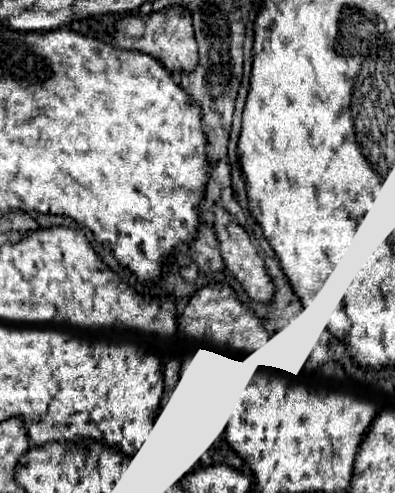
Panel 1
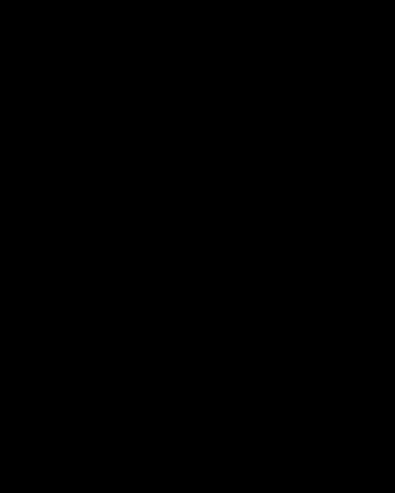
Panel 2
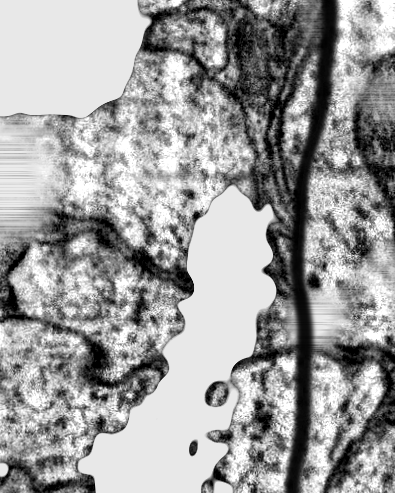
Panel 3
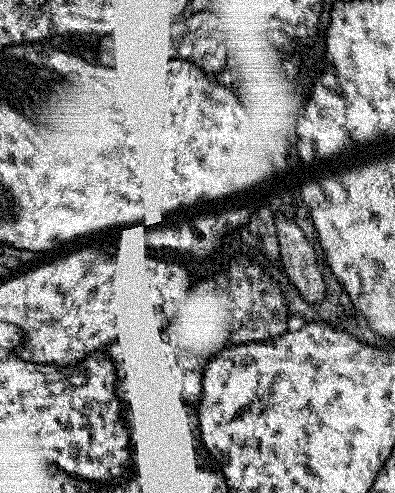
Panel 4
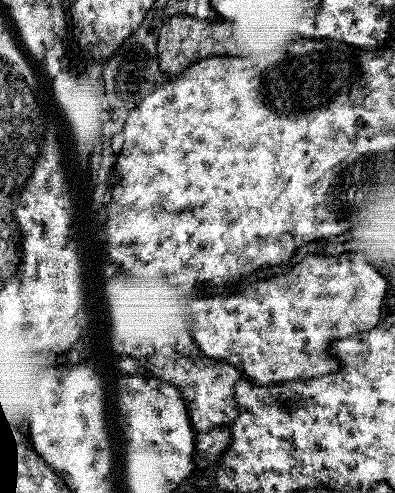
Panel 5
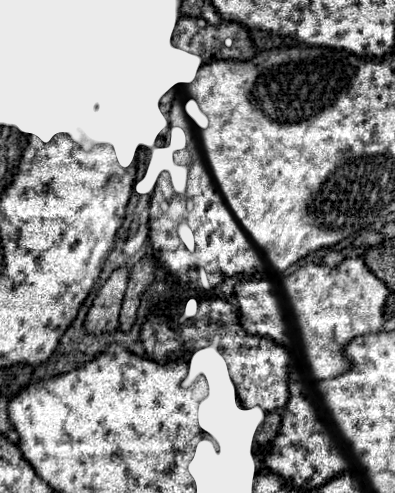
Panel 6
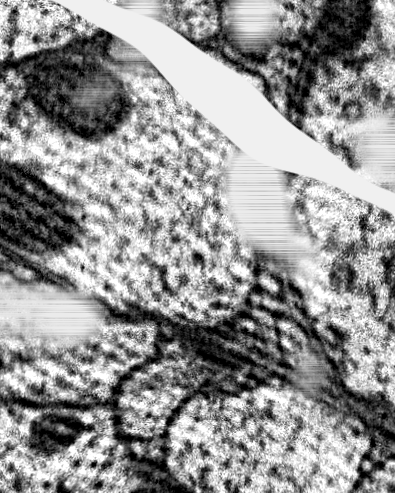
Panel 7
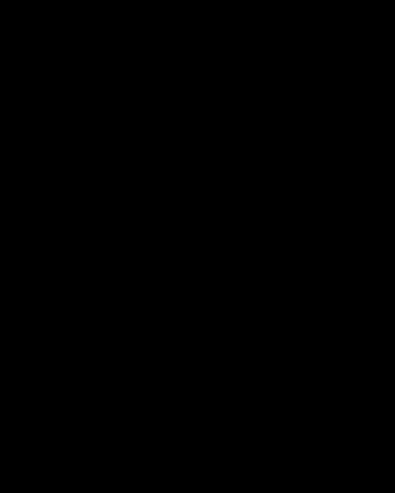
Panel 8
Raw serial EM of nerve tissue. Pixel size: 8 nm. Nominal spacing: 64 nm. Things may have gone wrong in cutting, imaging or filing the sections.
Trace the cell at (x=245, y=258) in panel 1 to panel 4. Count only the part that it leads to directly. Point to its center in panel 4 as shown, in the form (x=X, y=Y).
(x=300, y=259)

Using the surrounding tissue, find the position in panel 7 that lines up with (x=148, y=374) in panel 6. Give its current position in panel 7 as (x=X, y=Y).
(x=252, y=394)

